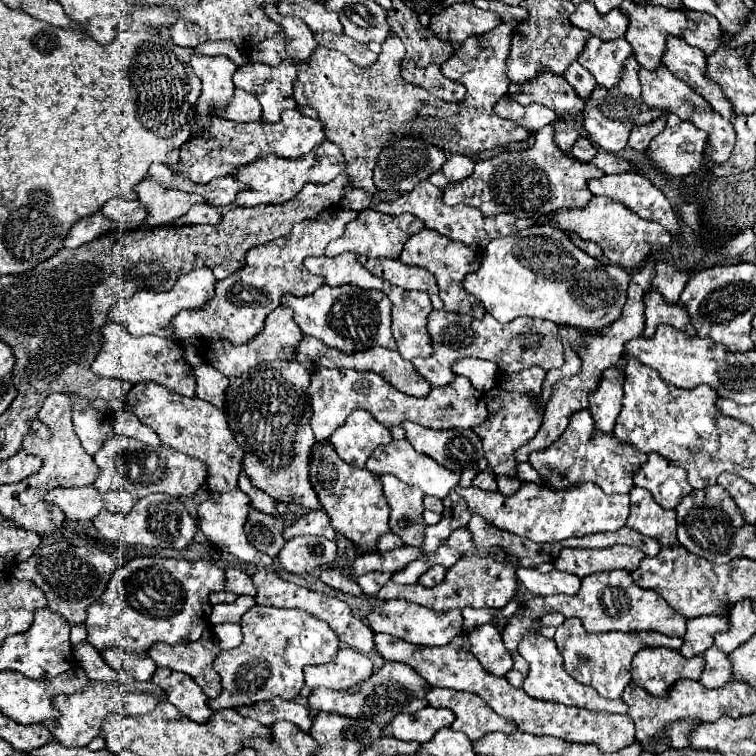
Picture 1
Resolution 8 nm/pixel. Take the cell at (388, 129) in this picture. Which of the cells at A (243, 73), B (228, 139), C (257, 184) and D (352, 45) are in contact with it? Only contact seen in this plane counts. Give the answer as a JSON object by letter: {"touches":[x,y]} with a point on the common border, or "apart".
{"A":{"touches":[294,83]},"B":{"touches":[323,128]},"C":{"touches":[340,150]},"D":{"touches":[349,58]}}

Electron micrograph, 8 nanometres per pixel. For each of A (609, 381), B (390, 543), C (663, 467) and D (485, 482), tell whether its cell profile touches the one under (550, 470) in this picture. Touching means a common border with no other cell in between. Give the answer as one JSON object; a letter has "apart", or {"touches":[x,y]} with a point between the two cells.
{"A":{"touches":[596,425]},"B":"apart","C":{"touches":[639,470]},"D":"apart"}

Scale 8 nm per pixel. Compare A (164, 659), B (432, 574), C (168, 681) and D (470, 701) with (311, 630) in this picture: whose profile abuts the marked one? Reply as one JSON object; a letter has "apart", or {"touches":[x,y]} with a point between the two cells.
{"A":{"touches":[217,675]},"B":"apart","C":{"touches":[210,705]},"D":"apart"}

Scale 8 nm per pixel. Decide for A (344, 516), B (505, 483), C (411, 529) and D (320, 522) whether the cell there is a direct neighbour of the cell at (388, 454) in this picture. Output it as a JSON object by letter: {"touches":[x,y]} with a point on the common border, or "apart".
{"A":{"touches":[372,471]},"B":"apart","C":{"touches":[404,482]},"D":"apart"}

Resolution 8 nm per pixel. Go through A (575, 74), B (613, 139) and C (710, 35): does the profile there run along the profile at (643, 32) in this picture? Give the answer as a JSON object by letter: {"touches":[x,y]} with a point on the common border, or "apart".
{"A":"apart","B":{"touches":[637,60]},"C":{"touches":[691,31]}}

